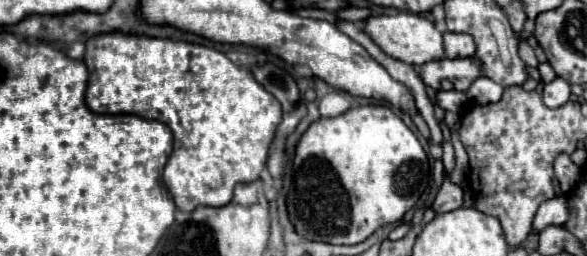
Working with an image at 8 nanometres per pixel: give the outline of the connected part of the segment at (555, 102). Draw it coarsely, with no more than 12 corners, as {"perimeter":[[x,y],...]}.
{"perimeter":[[563,77],[543,87],[543,103],[551,109],[567,103],[571,87]]}

